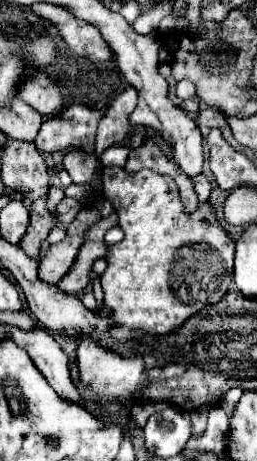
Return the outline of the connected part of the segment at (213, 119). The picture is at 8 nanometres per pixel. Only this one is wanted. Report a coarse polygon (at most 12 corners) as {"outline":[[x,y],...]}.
{"outline":[[215,109],[200,111],[197,125],[204,141],[207,128],[220,128],[224,138],[232,132],[224,115]]}

